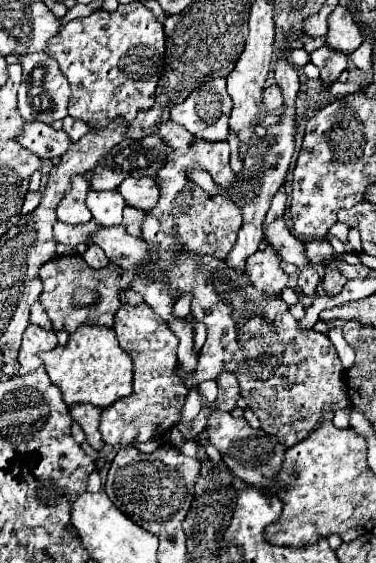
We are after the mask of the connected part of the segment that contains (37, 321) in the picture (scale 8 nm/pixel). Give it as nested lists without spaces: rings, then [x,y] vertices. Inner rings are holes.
[[[35,303],[35,305],[31,307],[31,323],[33,323],[33,325],[39,325],[39,327],[43,327],[43,329],[53,329],[53,325],[51,325],[45,309],[43,309],[39,303]]]

